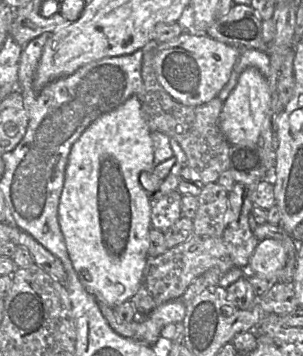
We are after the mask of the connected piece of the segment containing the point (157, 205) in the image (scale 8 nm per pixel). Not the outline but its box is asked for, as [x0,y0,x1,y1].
[151,191,181,231]

